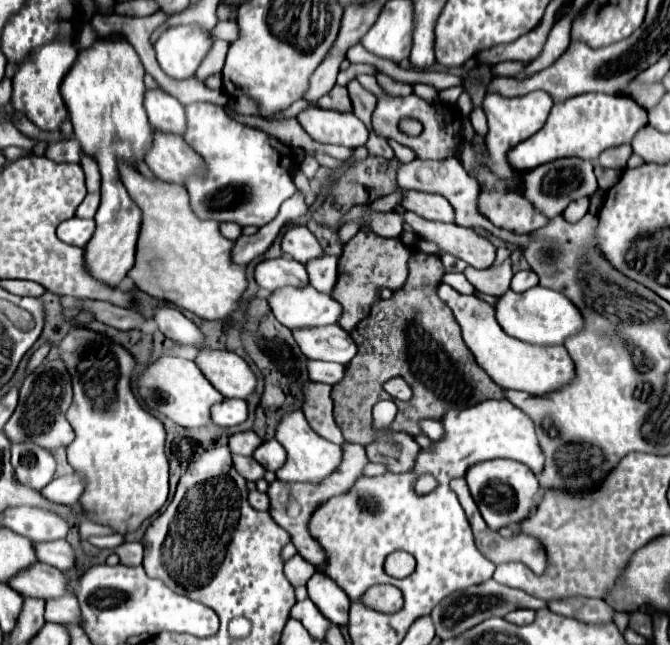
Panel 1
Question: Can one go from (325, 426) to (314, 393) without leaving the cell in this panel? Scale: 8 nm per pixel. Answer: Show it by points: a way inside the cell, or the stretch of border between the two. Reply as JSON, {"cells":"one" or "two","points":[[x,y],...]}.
{"cells":"one","points":[[327,408]]}

